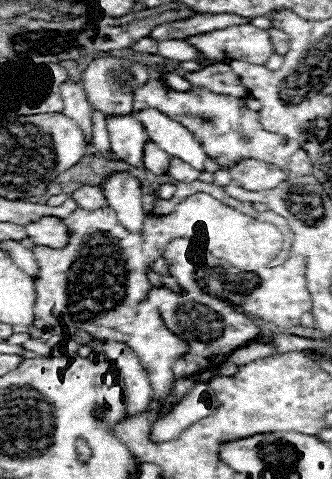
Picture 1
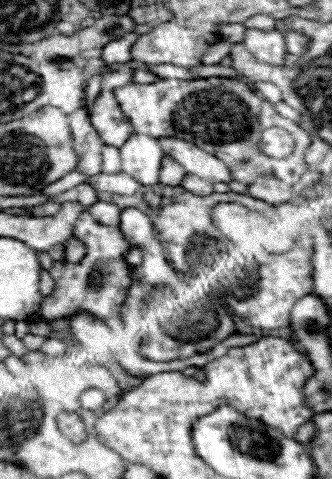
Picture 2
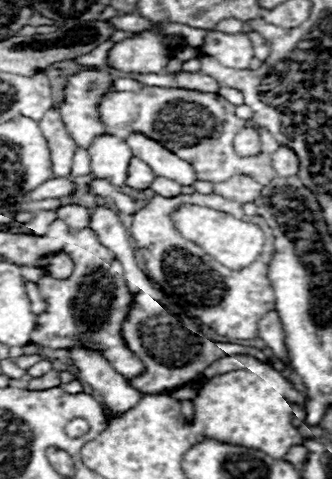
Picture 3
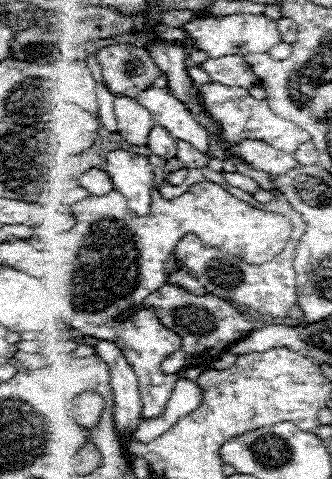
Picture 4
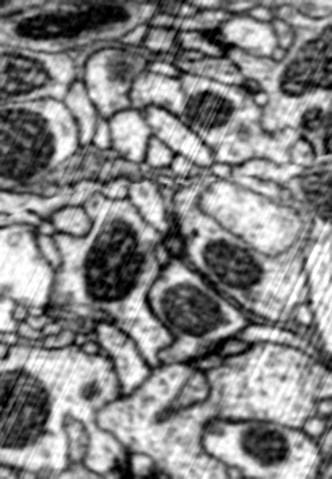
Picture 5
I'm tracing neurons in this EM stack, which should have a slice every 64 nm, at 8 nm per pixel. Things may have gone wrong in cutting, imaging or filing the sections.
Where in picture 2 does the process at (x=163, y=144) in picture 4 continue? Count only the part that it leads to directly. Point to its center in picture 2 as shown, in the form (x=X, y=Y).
(x=172, y=174)

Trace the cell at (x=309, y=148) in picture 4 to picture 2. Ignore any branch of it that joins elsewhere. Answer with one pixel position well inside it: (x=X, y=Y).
(x=322, y=157)

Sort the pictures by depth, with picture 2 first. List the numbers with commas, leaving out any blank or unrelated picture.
2, 3, 5, 1, 4

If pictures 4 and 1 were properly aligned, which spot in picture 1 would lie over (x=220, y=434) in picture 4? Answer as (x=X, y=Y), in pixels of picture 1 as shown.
(x=230, y=439)

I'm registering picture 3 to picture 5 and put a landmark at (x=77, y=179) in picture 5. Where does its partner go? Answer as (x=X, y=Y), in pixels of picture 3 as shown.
(x=56, y=199)

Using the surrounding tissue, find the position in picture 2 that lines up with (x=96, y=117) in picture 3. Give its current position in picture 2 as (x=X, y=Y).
(x=126, y=110)

